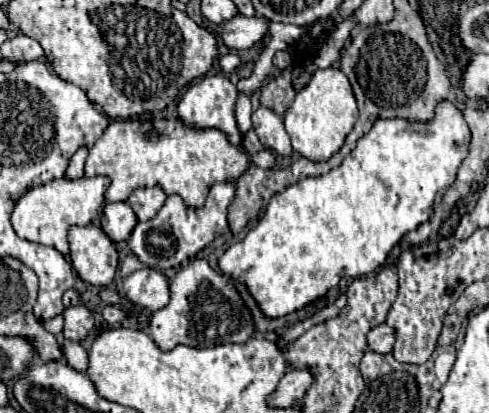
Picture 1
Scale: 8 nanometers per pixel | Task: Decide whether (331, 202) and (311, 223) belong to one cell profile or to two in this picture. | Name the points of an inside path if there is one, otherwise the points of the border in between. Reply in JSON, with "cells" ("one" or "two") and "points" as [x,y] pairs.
{"cells":"one","points":[[320,212]]}

